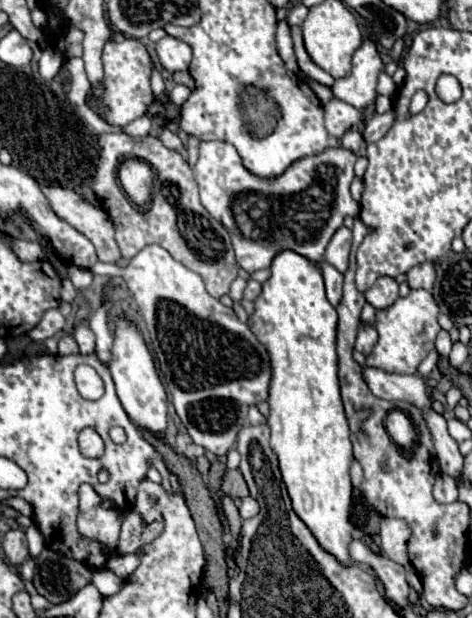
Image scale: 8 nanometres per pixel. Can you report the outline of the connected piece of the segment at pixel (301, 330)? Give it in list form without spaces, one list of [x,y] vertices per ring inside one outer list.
[[[280,251],[274,255],[270,265],[270,277],[262,283],[262,293],[254,301],[254,313],[248,319],[248,327],[260,343],[264,343],[270,363],[270,415],[268,425],[272,431],[270,445],[280,461],[280,473],[286,483],[286,489],[292,499],[296,515],[308,525],[318,543],[332,553],[344,565],[350,565],[348,543],[352,541],[350,525],[350,503],[352,503],[352,483],[350,483],[350,465],[352,465],[352,443],[350,429],[344,415],[340,385],[338,385],[338,353],[336,353],[336,327],[338,313],[336,307],[326,299],[324,277],[318,263],[312,263],[296,251]]]

